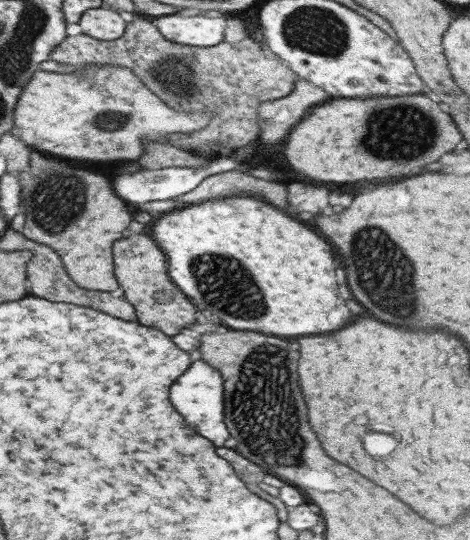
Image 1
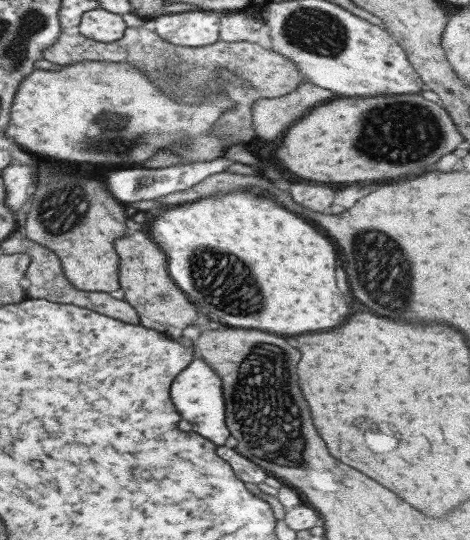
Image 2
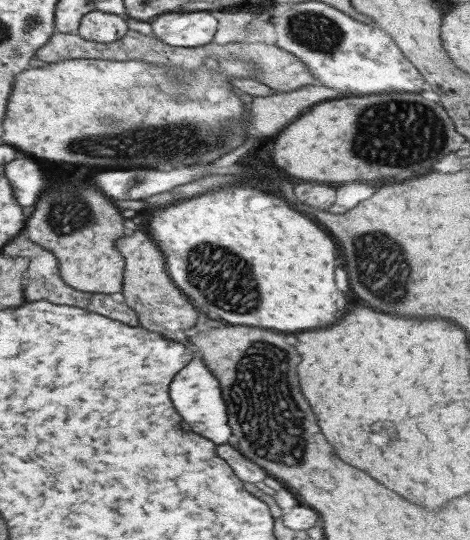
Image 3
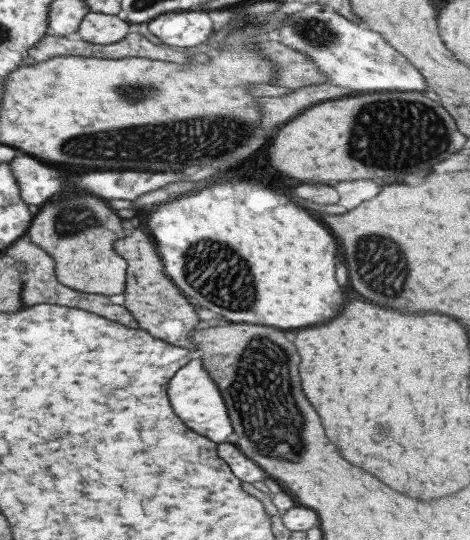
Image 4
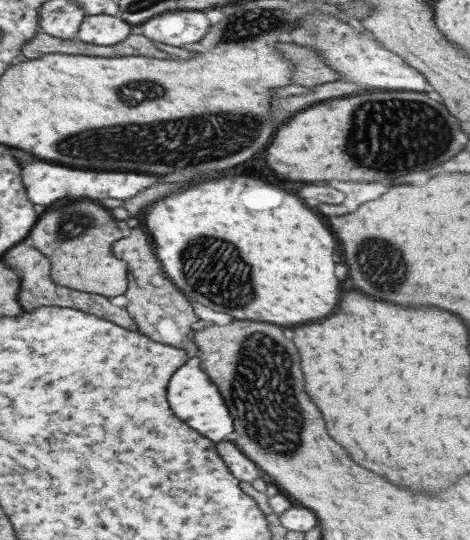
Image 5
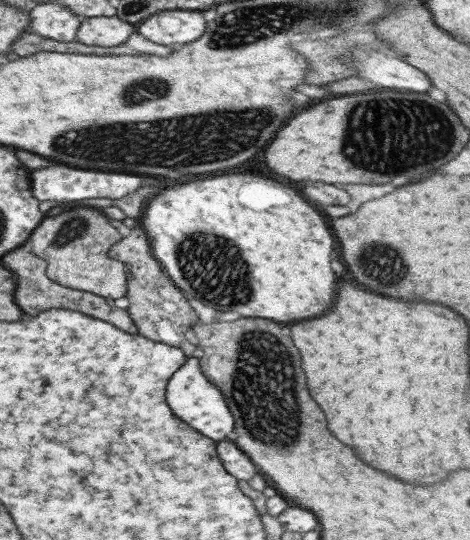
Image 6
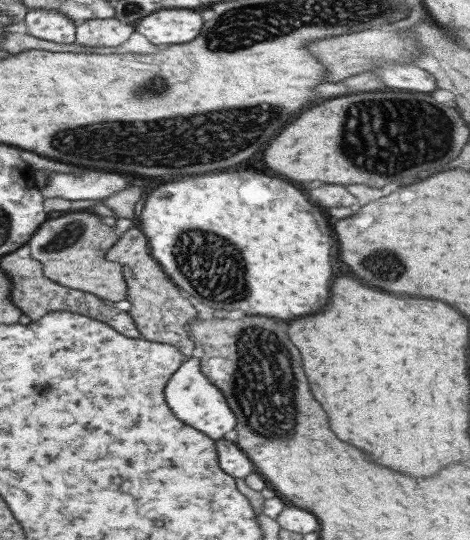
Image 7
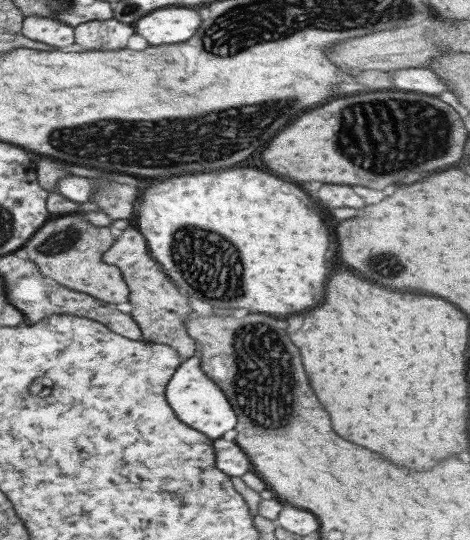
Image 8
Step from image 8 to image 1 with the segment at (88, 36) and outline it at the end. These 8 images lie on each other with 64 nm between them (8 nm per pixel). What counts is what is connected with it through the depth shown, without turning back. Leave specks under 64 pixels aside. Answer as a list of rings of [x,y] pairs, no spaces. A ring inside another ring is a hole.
[[[105,6],[85,10],[77,23],[79,32],[101,41],[119,38],[126,26],[125,21],[116,11]]]

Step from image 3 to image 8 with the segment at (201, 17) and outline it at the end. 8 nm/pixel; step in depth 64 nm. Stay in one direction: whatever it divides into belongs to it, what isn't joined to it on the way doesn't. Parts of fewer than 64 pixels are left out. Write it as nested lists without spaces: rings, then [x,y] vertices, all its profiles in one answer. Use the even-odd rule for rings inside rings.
[[[166,6],[141,16],[131,25],[149,45],[174,45],[193,36],[199,15],[191,8]]]

